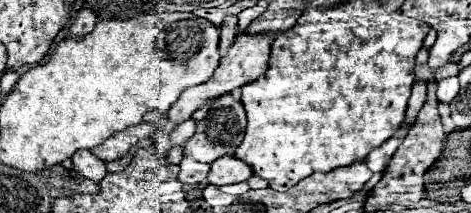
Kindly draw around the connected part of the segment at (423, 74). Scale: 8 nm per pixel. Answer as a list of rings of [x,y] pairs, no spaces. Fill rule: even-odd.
[[[422,48],[420,52],[418,52],[418,58],[416,58],[416,80],[432,80],[434,78],[434,74],[432,74],[432,70],[428,68],[428,50],[426,48]]]

